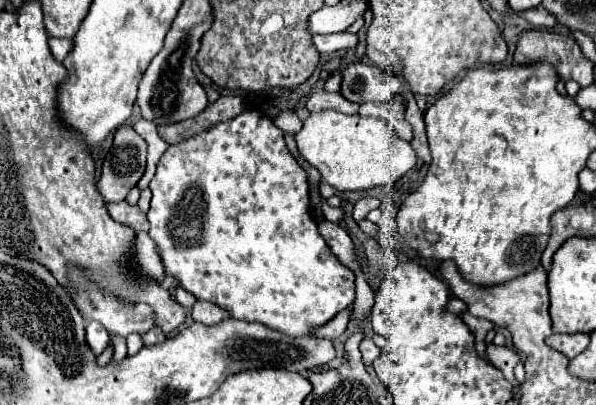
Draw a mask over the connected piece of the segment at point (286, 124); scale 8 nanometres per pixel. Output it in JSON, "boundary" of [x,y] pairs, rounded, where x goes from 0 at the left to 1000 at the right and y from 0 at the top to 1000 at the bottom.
{"boundary":[[[492,272],[471,277],[465,291],[458,291],[458,301],[475,331],[498,331],[505,321],[505,296],[498,291],[498,281]]]}

